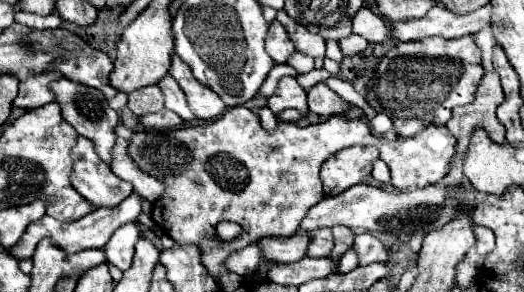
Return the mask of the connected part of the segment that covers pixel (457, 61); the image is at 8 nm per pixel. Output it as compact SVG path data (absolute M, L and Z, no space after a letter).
M473 35L461 39L425 37L425 41L399 43L381 59L379 71L367 83L365 97L377 113L391 117L393 131L399 137L413 137L429 125L445 125L453 107L473 101L473 91L483 77L481 51L477 51Z

